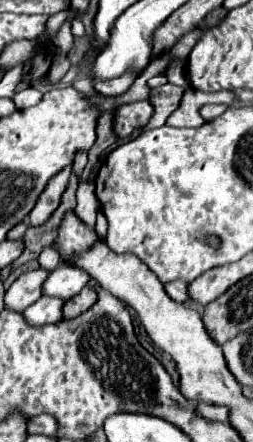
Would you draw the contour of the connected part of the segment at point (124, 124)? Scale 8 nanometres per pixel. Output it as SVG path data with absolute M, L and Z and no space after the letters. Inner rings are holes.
M148 100L142 102L134 102L134 104L124 104L116 110L116 118L114 118L114 130L120 138L132 134L132 130L136 130L138 126L146 126L148 120L152 118L154 110L148 104Z

